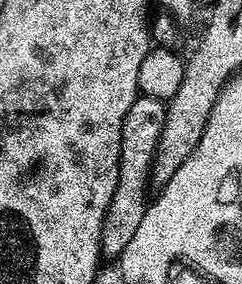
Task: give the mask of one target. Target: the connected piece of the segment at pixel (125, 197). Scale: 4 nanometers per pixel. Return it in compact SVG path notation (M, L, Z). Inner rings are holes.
M140 95L130 105L130 113L126 113L126 121L122 123L122 149L118 165L118 185L114 189L114 197L110 209L104 218L104 238L102 251L112 261L119 260L126 245L132 243L134 233L144 226L144 214L150 202L150 176L152 162L158 149L158 137L162 137L162 125L166 103L163 99L155 99L149 95Z

